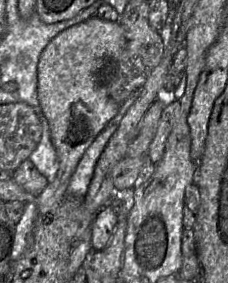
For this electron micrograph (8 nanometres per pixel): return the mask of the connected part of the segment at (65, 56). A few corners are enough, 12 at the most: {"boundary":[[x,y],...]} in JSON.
{"boundary":[[92,16],[40,55],[37,94],[59,169],[35,203],[54,213],[118,114],[101,73],[126,48]]}

